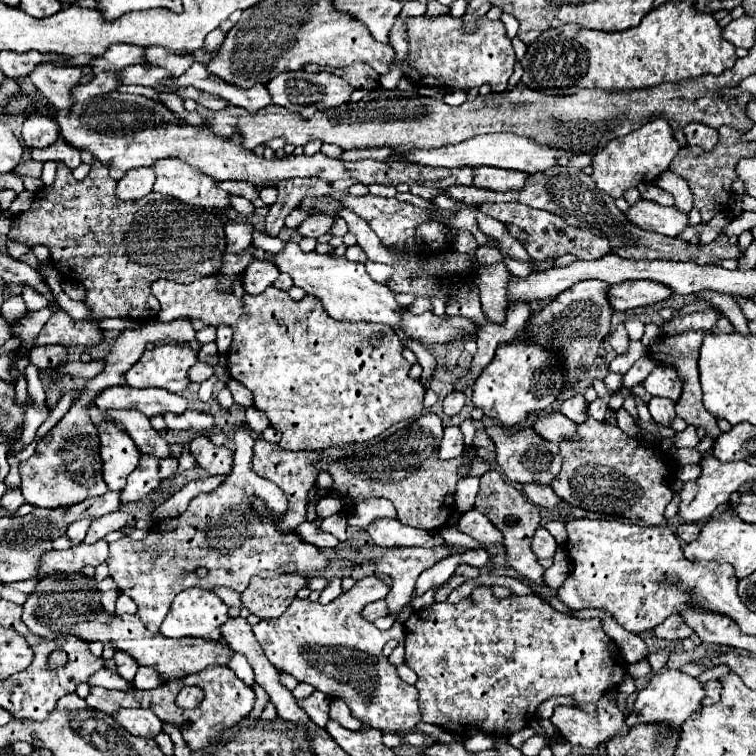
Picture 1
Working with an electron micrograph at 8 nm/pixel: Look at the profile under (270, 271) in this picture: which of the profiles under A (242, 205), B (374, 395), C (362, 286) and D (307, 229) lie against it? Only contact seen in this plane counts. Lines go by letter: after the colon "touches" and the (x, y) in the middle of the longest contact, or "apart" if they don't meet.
A: apart
B: touches (259, 293)
C: touches (276, 266)
D: apart

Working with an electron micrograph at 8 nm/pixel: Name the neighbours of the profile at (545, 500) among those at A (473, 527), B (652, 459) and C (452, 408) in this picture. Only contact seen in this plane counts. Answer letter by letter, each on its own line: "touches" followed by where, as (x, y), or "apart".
A: apart
B: touches (554, 492)
C: apart

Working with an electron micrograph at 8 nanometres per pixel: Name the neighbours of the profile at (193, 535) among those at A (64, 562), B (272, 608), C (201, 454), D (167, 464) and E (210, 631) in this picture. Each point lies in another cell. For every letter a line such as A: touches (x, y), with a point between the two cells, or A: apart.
A: touches (108, 554)
B: touches (271, 577)
C: touches (232, 464)
D: apart
E: touches (175, 597)

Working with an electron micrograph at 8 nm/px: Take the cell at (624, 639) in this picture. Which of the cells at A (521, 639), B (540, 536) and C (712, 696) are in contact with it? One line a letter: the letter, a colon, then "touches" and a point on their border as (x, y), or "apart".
A: touches (605, 632)
B: apart
C: apart

